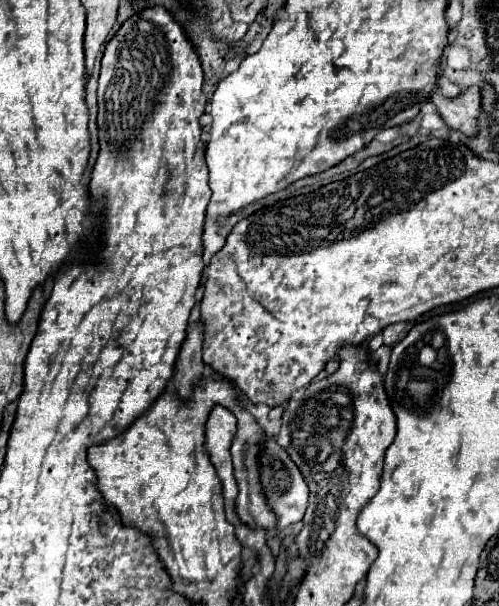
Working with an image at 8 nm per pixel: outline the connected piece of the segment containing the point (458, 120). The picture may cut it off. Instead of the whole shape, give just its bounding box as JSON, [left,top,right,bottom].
[433,87,481,137]

